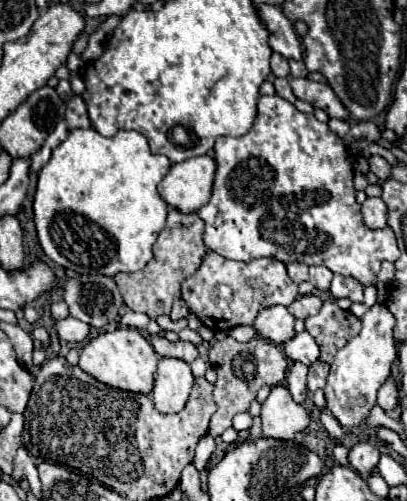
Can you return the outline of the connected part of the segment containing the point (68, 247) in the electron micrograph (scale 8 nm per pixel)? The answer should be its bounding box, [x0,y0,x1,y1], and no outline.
[34,127,172,275]

